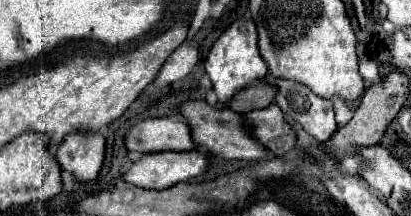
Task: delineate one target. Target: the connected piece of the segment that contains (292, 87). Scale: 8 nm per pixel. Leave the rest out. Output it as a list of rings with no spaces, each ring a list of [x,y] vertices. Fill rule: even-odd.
[[[267,74],[265,78],[261,78],[261,82],[271,82],[277,88],[275,104],[283,110],[287,120],[295,120],[315,140],[327,142],[335,134],[337,122],[331,100],[319,98],[307,86],[293,80],[271,78]]]

